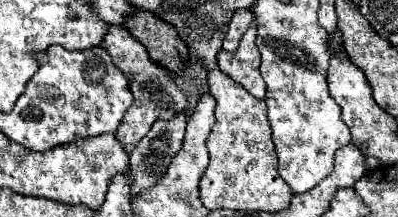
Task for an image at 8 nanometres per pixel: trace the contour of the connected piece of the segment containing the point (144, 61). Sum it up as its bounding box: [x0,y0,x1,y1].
[103,25,187,147]

